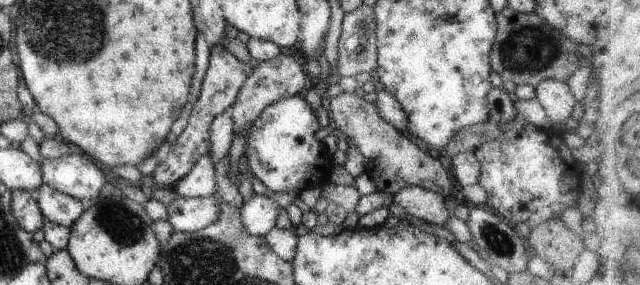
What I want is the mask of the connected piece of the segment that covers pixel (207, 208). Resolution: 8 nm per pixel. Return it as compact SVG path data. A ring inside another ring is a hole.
M217 193L196 199L176 197L167 209L175 231L200 231L219 218L220 200Z

